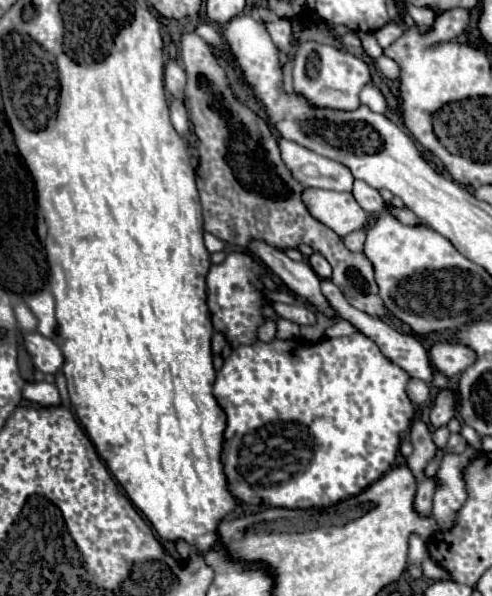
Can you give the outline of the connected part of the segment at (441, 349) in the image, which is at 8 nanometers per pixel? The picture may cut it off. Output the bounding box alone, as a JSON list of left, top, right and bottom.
[429,342,475,378]

